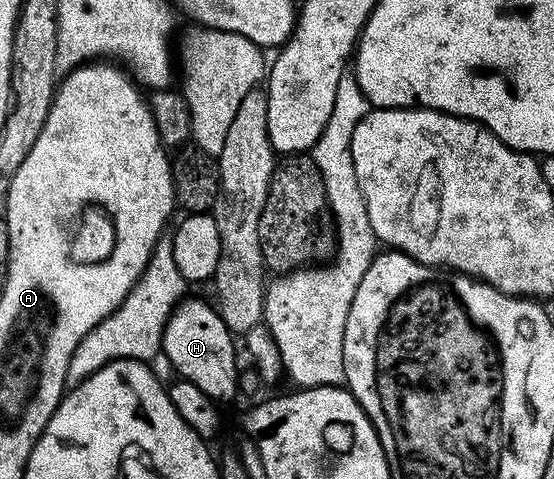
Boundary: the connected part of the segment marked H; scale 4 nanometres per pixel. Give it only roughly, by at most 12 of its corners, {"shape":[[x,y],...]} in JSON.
{"shape":[[191,297],[162,355],[214,401],[238,391],[234,332]]}

